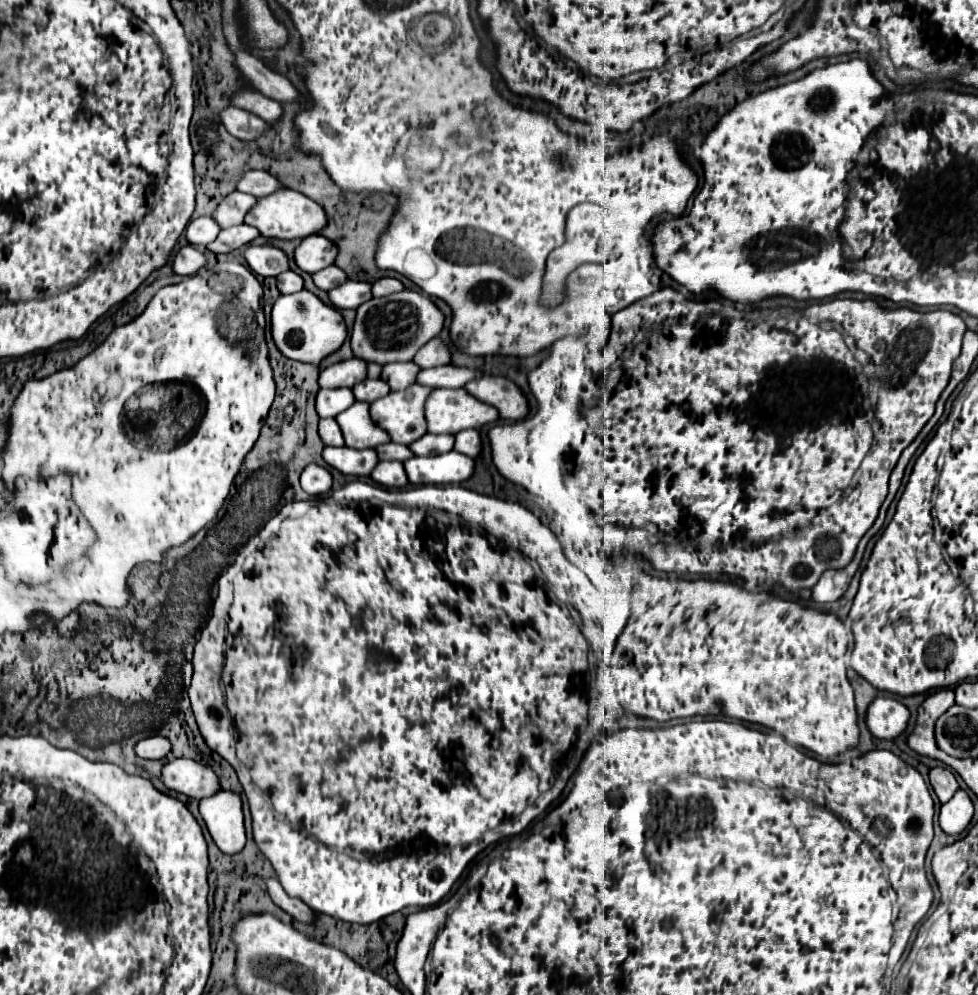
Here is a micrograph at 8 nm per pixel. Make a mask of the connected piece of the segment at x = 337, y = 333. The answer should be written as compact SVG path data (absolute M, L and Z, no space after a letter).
M308 290L280 296L272 308L272 338L276 348L290 360L318 366L326 356L336 352L348 336L342 314L324 304L318 296Z

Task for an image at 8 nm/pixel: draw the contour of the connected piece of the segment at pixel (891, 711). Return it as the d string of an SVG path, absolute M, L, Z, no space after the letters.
M876 698L868 706L866 714L866 724L872 736L884 740L898 738L906 730L908 720L910 720L910 710L894 698Z

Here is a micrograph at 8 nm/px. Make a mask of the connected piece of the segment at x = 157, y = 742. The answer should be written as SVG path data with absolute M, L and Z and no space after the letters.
M152 736L152 738L144 738L136 744L136 754L140 758L150 758L150 760L158 760L158 758L166 758L172 750L172 744L168 738L164 736Z

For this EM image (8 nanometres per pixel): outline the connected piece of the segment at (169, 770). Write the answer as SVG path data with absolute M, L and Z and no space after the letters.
M188 758L170 760L162 770L162 780L170 790L196 800L214 796L214 792L222 790L218 776L214 776L214 770L210 766Z

